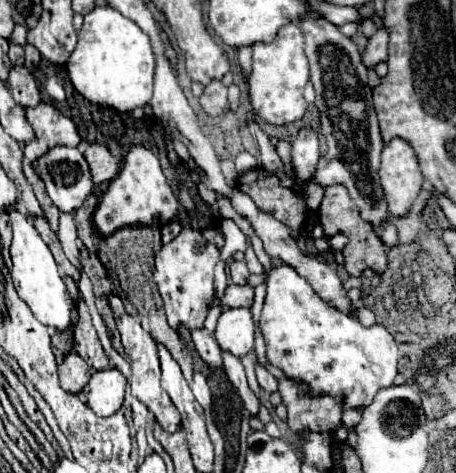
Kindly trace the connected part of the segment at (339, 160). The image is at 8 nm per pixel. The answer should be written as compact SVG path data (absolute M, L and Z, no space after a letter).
M305 19L299 27L305 33L305 55L309 59L311 81L317 91L315 105L321 113L321 133L329 147L319 159L313 181L321 187L329 187L331 183L345 185L361 217L375 229L389 219L389 211L377 175L383 141L373 109L371 87L367 85L367 67L361 61L357 45L327 19Z

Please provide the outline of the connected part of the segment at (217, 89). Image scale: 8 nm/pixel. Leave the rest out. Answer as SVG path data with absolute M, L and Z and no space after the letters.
M211 81L203 95L199 97L203 109L211 115L211 117L217 117L223 113L223 109L227 107L227 87L221 83L221 81Z

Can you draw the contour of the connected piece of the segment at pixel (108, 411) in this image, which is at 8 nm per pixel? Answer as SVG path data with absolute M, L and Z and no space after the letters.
M103 369L95 371L85 387L87 405L99 417L113 415L123 405L125 393L125 377L117 369Z

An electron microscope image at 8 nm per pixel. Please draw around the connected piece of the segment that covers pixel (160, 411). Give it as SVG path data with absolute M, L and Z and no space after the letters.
M109 295L109 305L115 313L115 323L119 327L119 333L121 333L121 339L123 339L123 347L125 347L125 353L129 353L129 359L131 359L131 369L133 369L133 379L131 379L131 391L133 395L145 403L153 415L157 417L159 425L173 433L179 429L181 425L181 413L175 409L173 401L169 399L167 391L161 389L161 369L159 369L159 355L157 355L157 343L153 341L153 337L139 325L139 321L135 317L131 317L125 307L123 307L123 301L119 295Z

